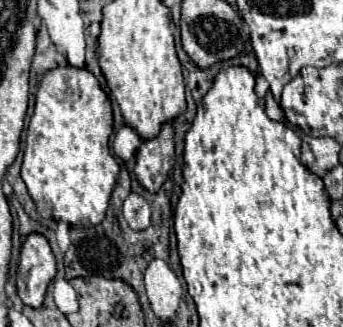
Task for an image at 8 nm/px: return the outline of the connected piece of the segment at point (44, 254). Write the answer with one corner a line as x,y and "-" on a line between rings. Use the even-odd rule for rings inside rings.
32,233
22,245
16,289
24,305
38,309
46,297
46,289
56,275
56,259
48,241

